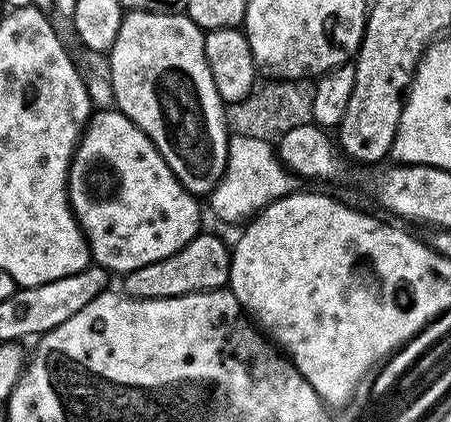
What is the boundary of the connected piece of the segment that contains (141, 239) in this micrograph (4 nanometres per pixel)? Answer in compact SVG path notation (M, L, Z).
M114 107L98 109L86 122L82 138L74 149L74 158L70 161L68 188L70 209L90 245L93 264L111 274L125 275L136 271L136 267L156 263L156 259L168 259L168 255L180 251L180 247L187 245L200 231L201 225L198 224L202 221L202 213L198 210L199 198L178 182L145 131Z

